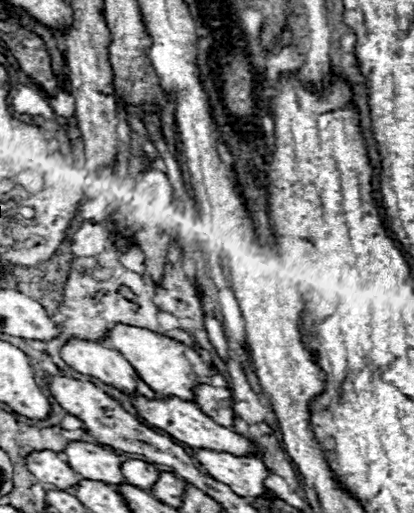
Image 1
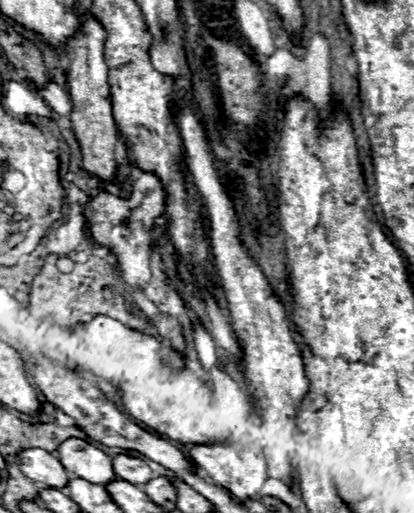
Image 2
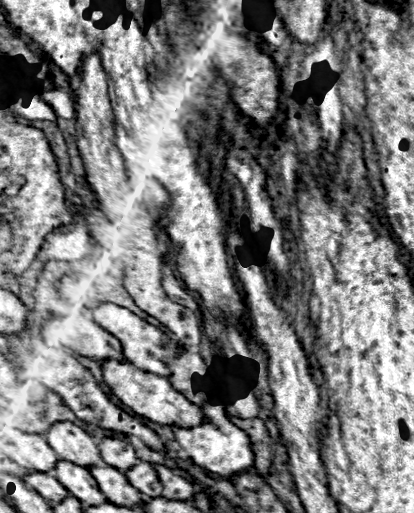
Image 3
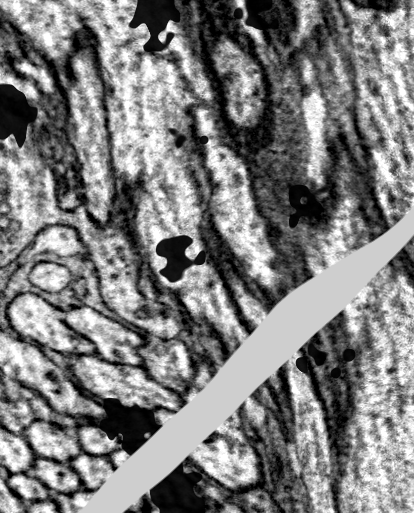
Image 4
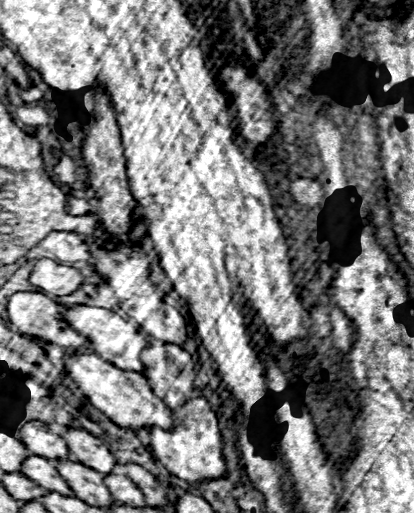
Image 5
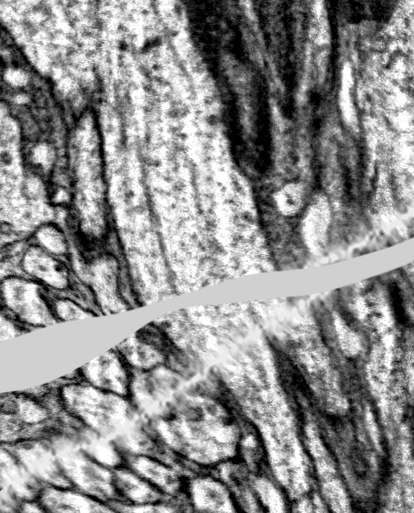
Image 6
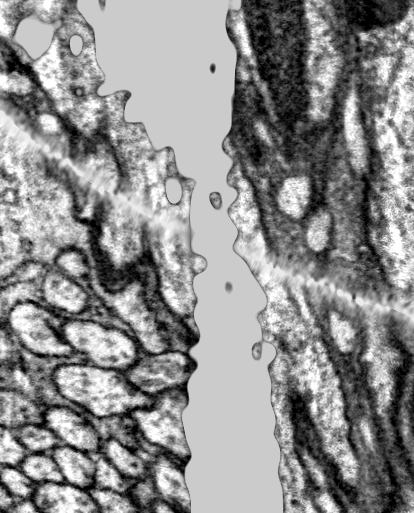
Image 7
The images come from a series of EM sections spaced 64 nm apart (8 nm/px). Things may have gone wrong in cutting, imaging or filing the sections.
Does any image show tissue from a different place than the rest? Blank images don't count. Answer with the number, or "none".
none

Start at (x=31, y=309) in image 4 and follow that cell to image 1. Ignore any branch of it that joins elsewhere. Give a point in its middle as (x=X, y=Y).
(x=109, y=366)

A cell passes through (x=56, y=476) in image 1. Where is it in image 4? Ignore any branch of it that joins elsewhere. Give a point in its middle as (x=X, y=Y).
(x=12, y=451)

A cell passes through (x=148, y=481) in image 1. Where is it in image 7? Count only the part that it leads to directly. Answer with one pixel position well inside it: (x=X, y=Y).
(x=74, y=431)

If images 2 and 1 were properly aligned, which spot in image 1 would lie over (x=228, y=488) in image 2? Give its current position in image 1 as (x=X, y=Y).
(x=226, y=486)

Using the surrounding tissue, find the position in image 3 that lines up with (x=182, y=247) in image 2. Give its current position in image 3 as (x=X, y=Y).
(x=196, y=243)

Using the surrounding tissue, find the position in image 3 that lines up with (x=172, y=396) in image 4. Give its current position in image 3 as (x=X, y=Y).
(x=181, y=405)

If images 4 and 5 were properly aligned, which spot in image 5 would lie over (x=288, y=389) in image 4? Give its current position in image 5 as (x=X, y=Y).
(x=266, y=382)

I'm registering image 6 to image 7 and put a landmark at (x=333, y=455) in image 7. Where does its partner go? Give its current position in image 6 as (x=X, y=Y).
(x=340, y=453)

